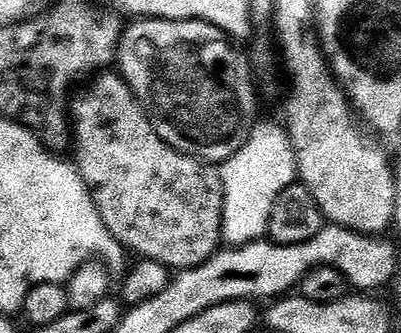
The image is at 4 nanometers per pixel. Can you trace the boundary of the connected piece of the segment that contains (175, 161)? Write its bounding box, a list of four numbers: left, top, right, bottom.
[69,72,223,272]

